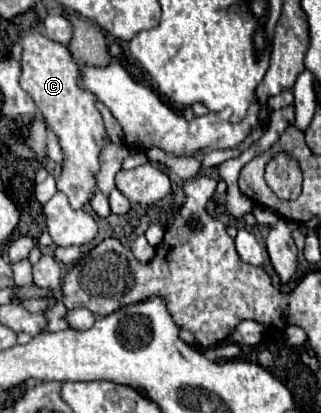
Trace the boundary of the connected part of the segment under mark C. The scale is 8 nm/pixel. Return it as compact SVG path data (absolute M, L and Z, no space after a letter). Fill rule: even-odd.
M31 32L23 38L21 44L21 88L33 98L35 106L41 110L45 122L55 132L63 152L63 162L57 176L57 190L67 194L73 210L81 210L97 190L99 154L107 144L103 118L95 108L95 96L77 86L79 68L65 46L49 40L41 32Z

